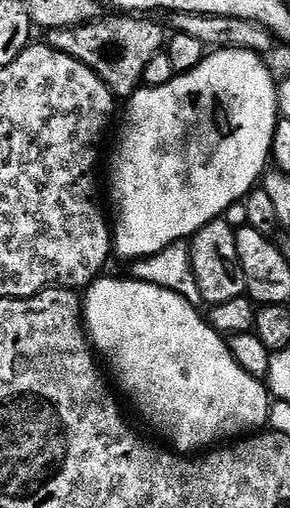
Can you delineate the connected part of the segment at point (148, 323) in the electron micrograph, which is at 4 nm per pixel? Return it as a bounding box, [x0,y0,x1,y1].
[81,278,273,454]

